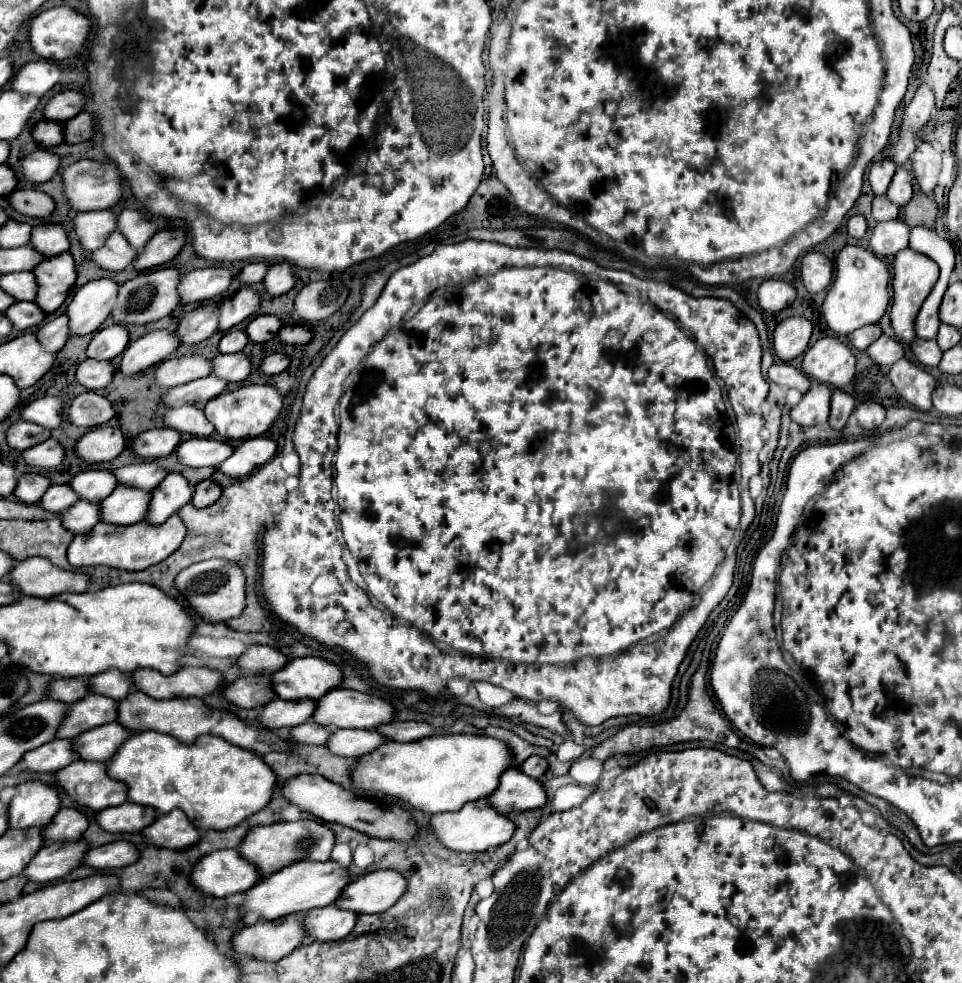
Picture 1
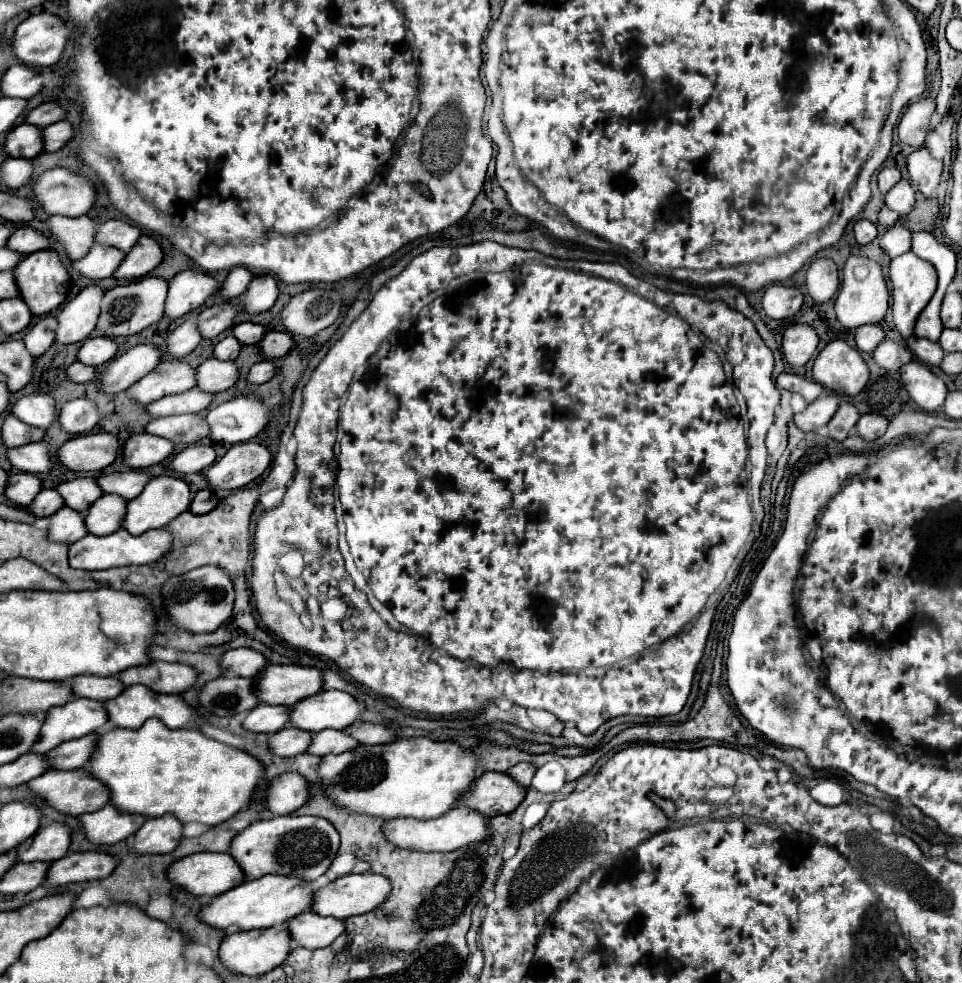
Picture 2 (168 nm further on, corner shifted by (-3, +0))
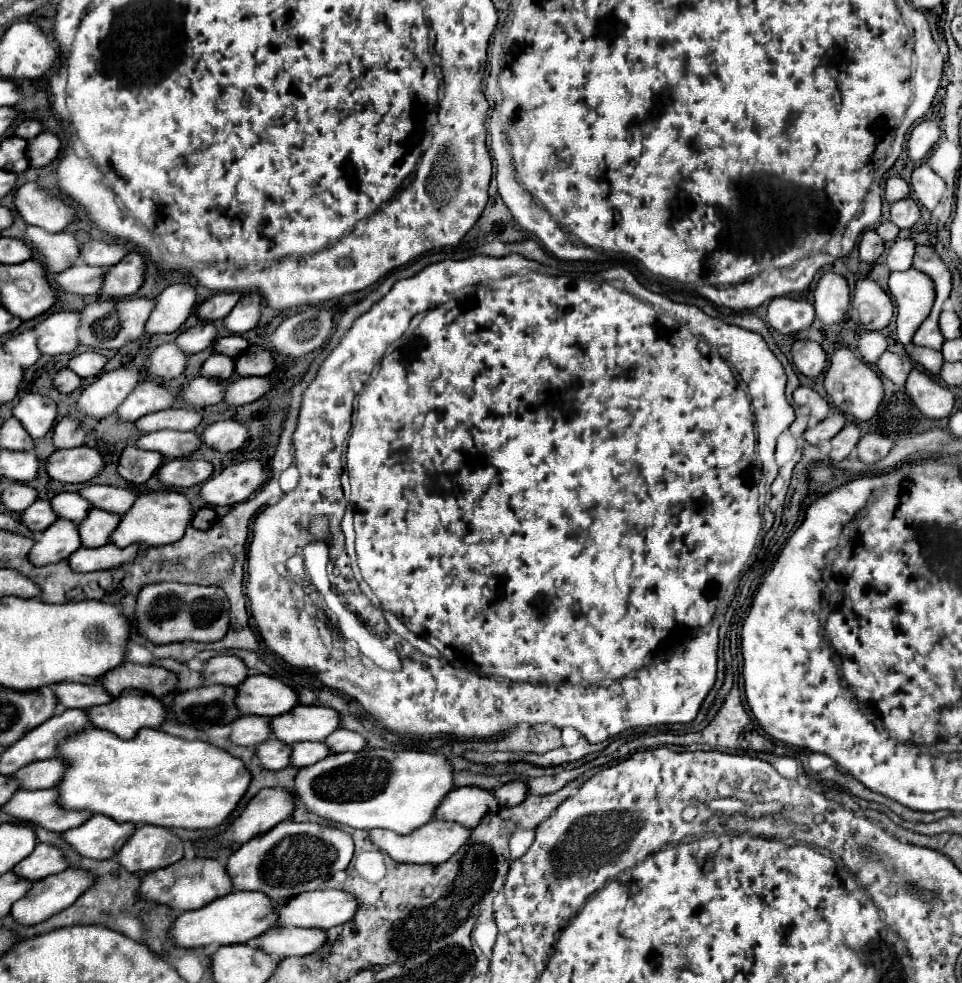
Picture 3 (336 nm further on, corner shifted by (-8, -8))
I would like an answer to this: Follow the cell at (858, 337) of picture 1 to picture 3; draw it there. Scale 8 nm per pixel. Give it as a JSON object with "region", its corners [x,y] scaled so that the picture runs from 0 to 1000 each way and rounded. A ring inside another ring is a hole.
{"region":[[[898,338],[892,346],[892,356],[896,360],[896,366],[902,370],[909,370],[913,362],[921,356],[923,348],[915,338]]]}

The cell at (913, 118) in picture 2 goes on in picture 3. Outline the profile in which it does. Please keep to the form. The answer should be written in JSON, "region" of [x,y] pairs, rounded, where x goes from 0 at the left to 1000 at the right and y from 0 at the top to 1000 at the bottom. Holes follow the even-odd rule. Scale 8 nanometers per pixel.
{"region":[[[960,122],[960,124],[952,126],[944,140],[944,159],[950,165],[960,163],[975,140],[977,140],[977,130],[971,122]]]}

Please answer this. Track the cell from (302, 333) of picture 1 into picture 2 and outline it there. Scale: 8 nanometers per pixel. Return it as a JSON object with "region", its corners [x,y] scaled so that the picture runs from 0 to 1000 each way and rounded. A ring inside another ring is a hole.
{"region":[[[275,338],[273,346],[269,348],[271,362],[275,362],[280,366],[296,362],[302,354],[305,354],[305,346],[296,338]]]}

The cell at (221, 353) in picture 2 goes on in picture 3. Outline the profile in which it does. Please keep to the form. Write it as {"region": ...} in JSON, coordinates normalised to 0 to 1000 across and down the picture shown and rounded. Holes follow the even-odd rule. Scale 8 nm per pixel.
{"region":[[[222,358],[210,372],[210,383],[237,387],[243,380],[243,364],[237,364],[229,358]]]}

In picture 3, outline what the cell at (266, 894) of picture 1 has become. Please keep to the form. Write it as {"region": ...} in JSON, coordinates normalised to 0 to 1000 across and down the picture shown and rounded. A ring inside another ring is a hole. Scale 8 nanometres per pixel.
{"region":[[[239,907],[237,911],[225,914],[222,918],[214,920],[208,926],[191,928],[183,934],[179,942],[179,952],[185,962],[204,964],[204,962],[218,962],[218,960],[256,960],[266,956],[279,946],[287,942],[287,918],[270,907]]]}

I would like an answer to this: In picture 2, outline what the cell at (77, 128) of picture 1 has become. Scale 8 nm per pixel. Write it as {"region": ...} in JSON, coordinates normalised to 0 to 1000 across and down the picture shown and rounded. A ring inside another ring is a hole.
{"region":[[[63,122],[63,124],[47,128],[43,132],[43,138],[45,138],[45,155],[57,155],[57,153],[65,151],[74,142],[76,130],[74,130],[72,124]]]}

